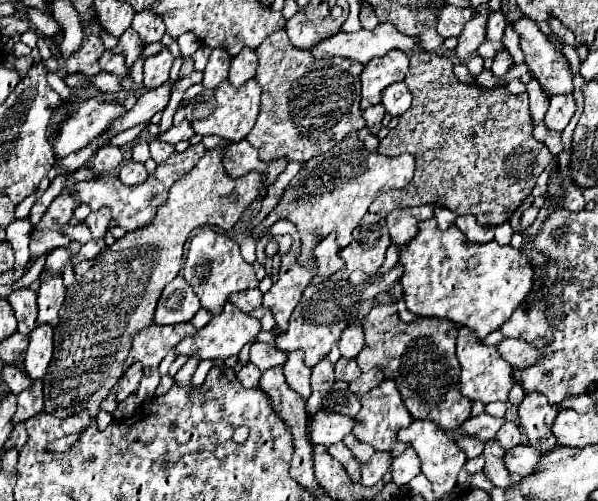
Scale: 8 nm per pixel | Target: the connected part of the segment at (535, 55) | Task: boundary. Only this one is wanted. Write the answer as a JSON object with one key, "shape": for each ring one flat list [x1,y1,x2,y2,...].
{"shape":[[517,20,515,30,519,34,525,62,529,64,531,74,539,80,545,96,551,98,555,94,571,94,573,84,567,58,555,50,533,20]]}

